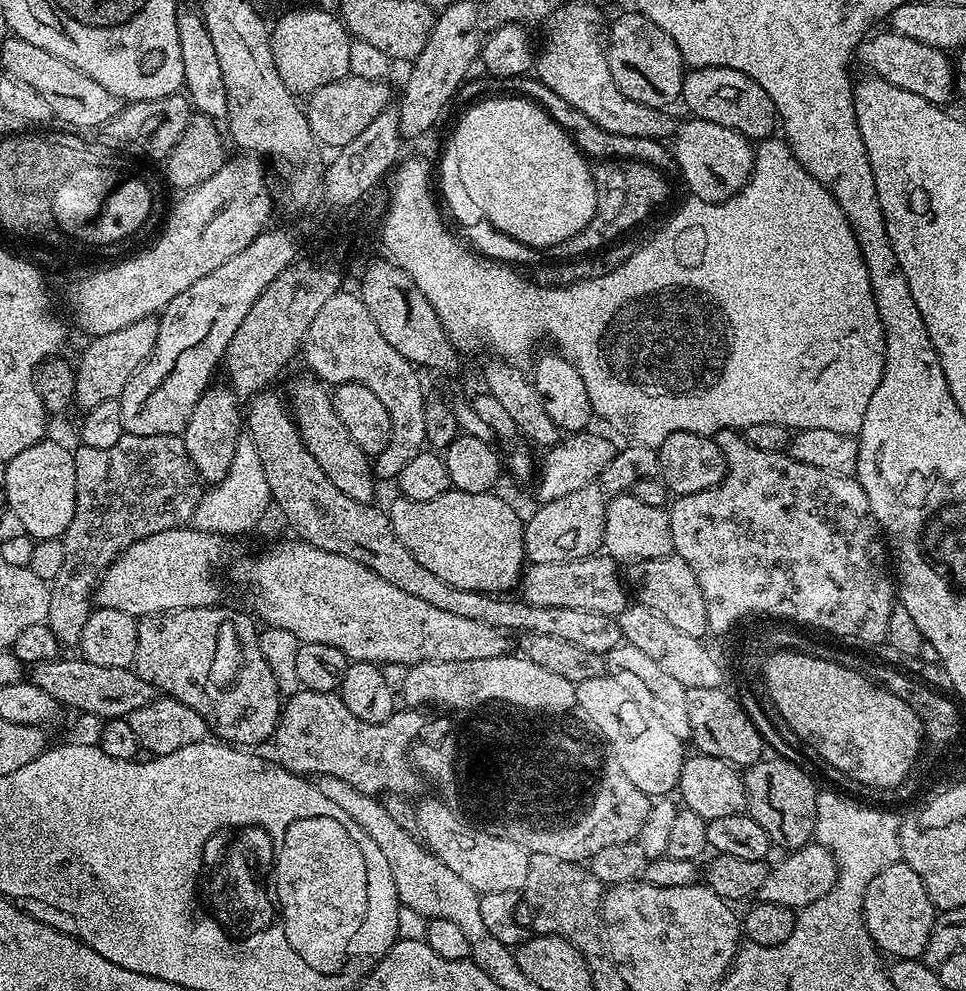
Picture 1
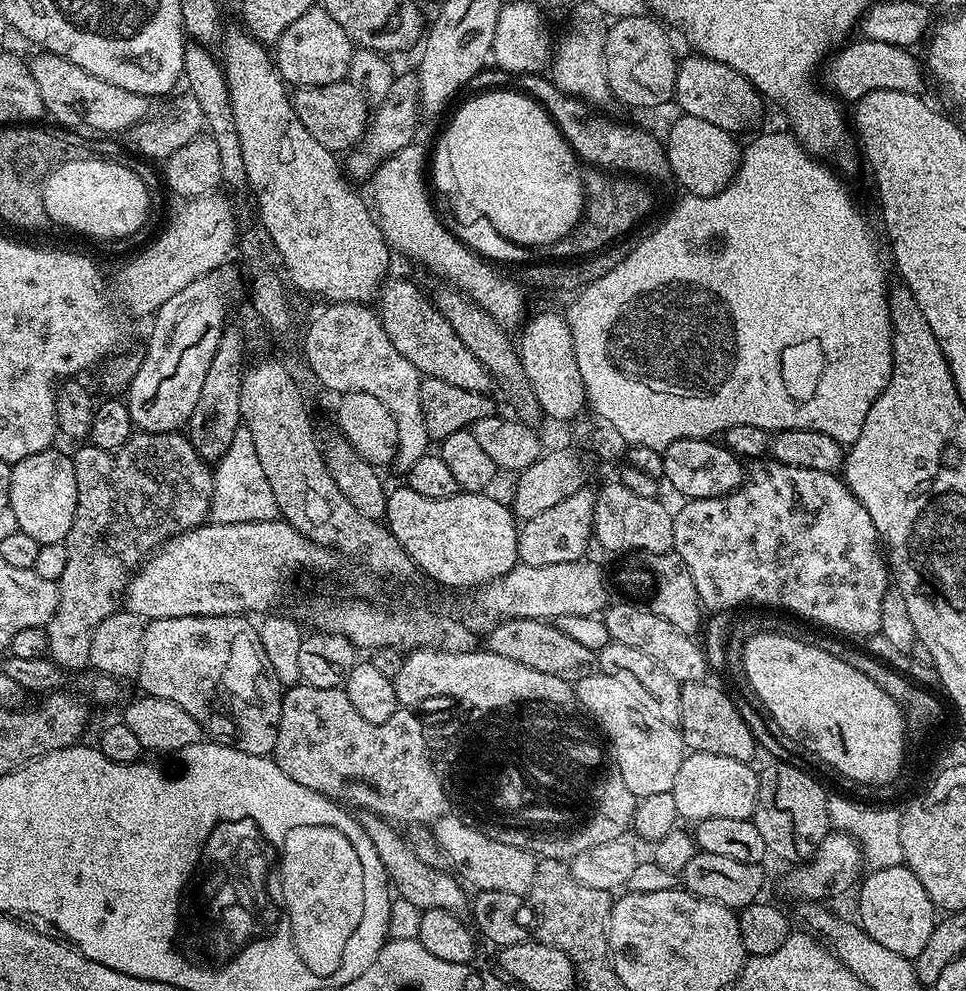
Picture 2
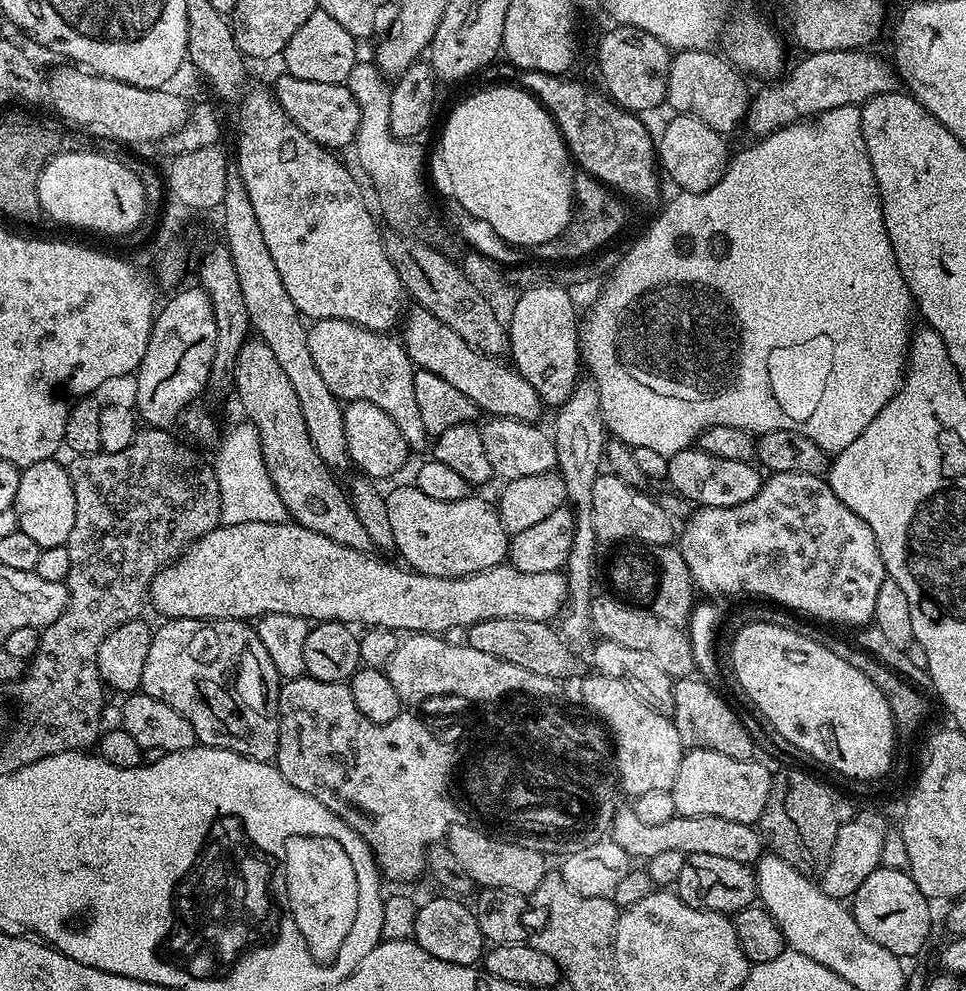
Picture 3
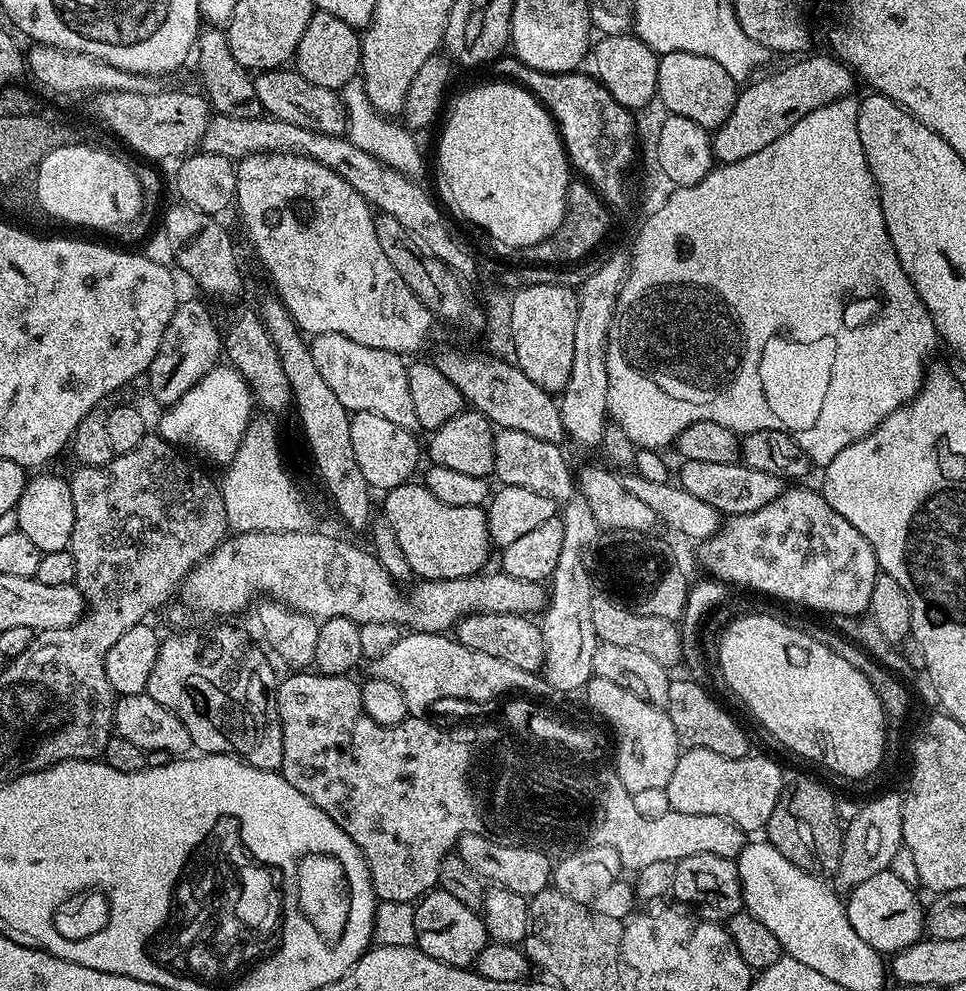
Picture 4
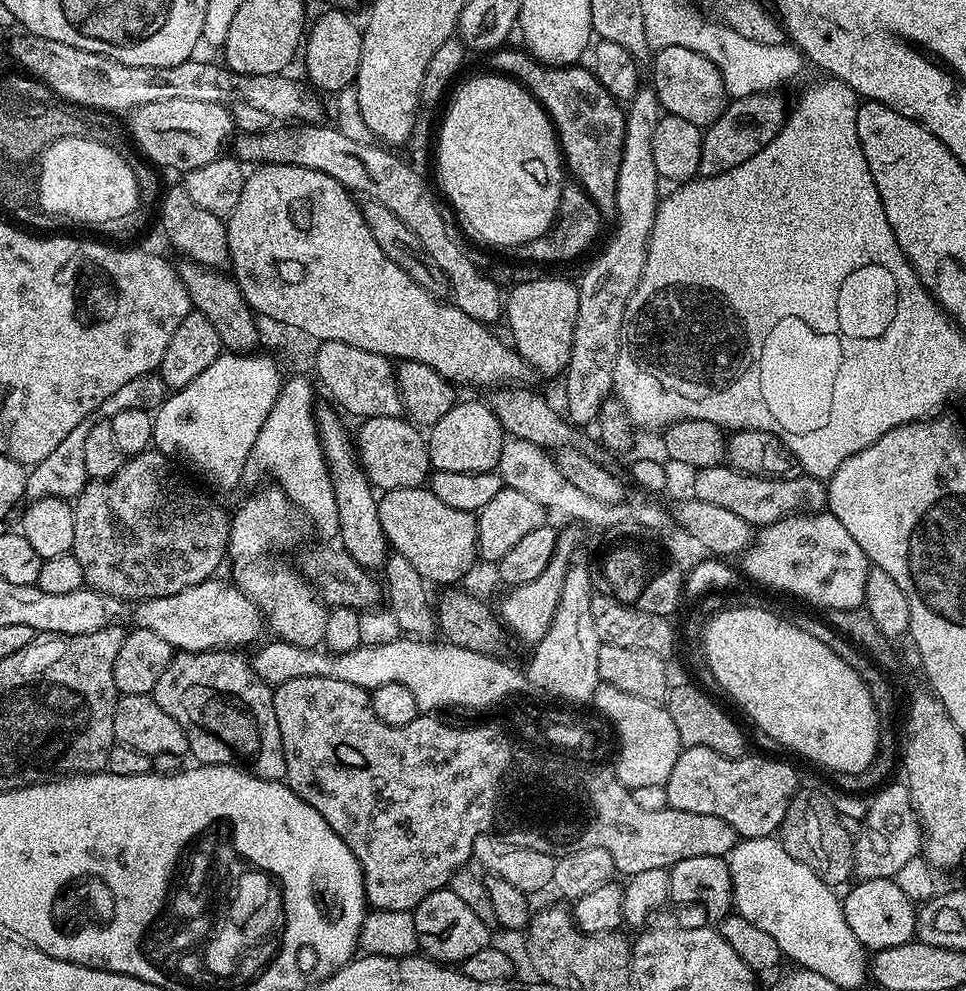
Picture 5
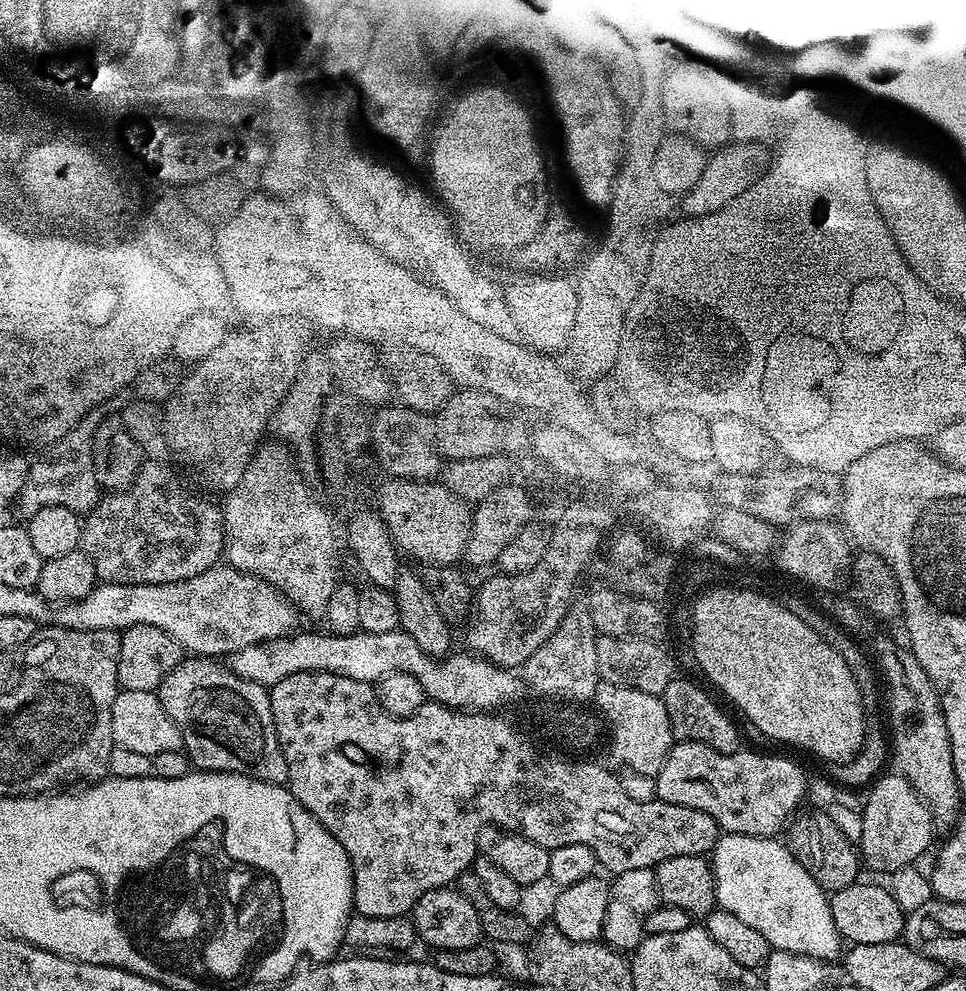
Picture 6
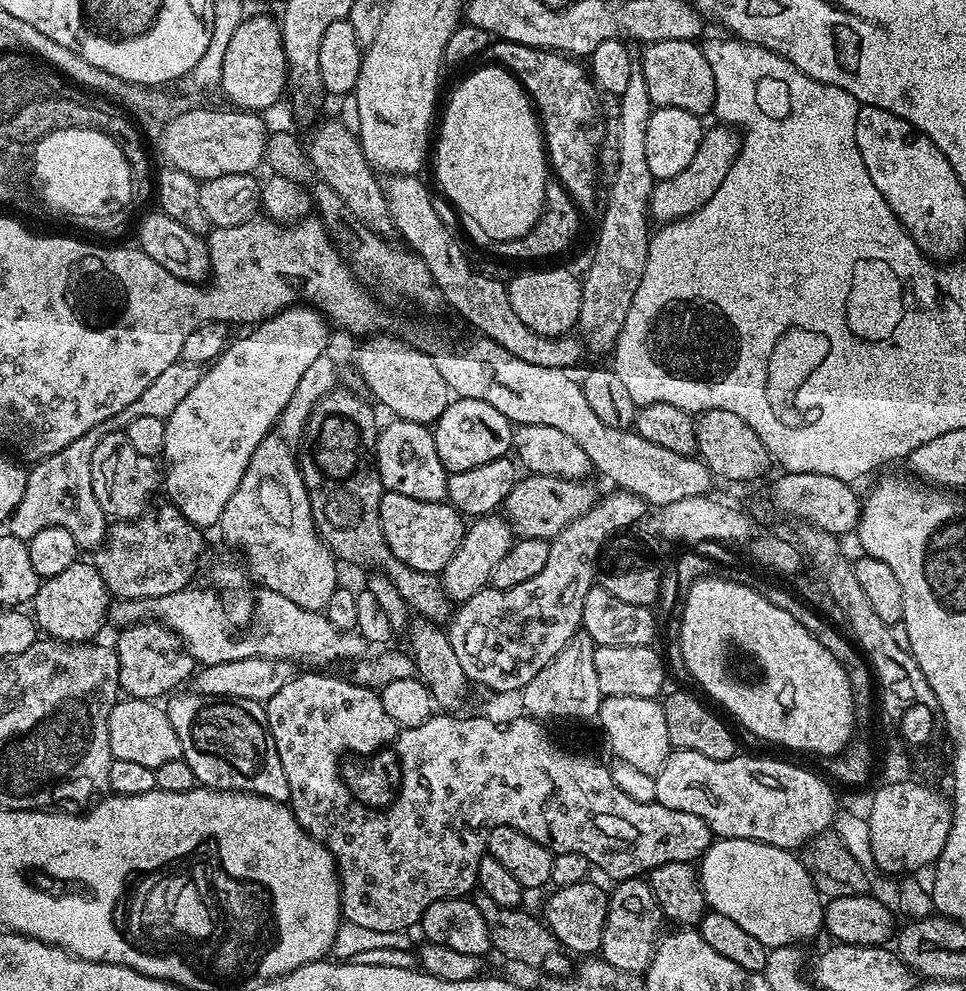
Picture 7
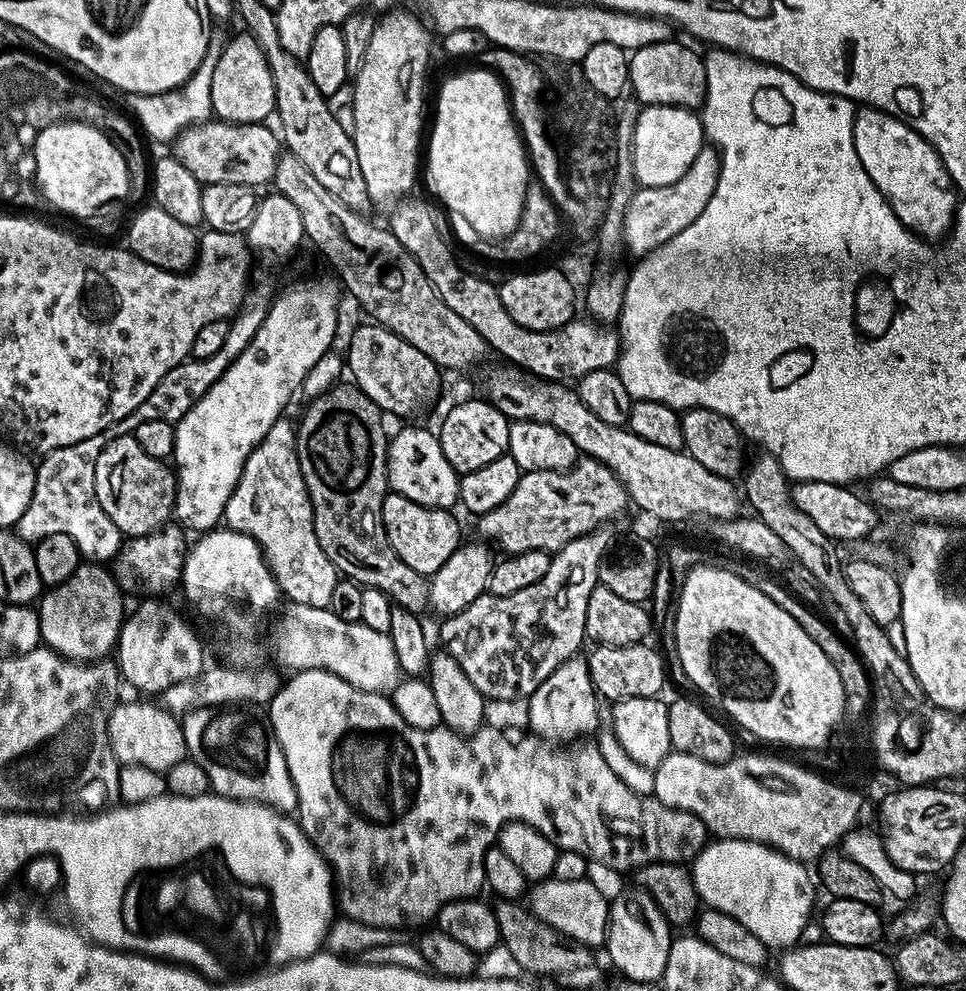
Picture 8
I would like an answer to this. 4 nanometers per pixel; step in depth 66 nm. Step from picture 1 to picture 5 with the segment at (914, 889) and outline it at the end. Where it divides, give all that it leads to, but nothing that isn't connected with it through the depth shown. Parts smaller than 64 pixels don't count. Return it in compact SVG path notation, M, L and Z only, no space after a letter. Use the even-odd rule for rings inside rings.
M895 879L860 880L853 883L848 890L849 892L843 893L842 896L846 926L854 930L854 938L858 938L858 942L863 944L865 949L879 950L890 946L902 946L917 935L917 905L913 904L910 898L906 898L906 894L902 894Z

